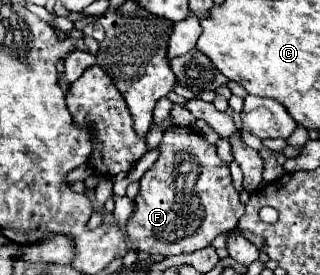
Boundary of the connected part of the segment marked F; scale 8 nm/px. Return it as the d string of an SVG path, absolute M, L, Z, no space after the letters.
M173 125L161 141L161 155L157 163L139 181L139 195L133 201L133 215L127 223L127 237L133 249L161 255L181 255L199 251L227 231L233 231L245 207L239 203L239 193L233 189L229 163L217 157L217 147L207 143L205 137L191 127Z

